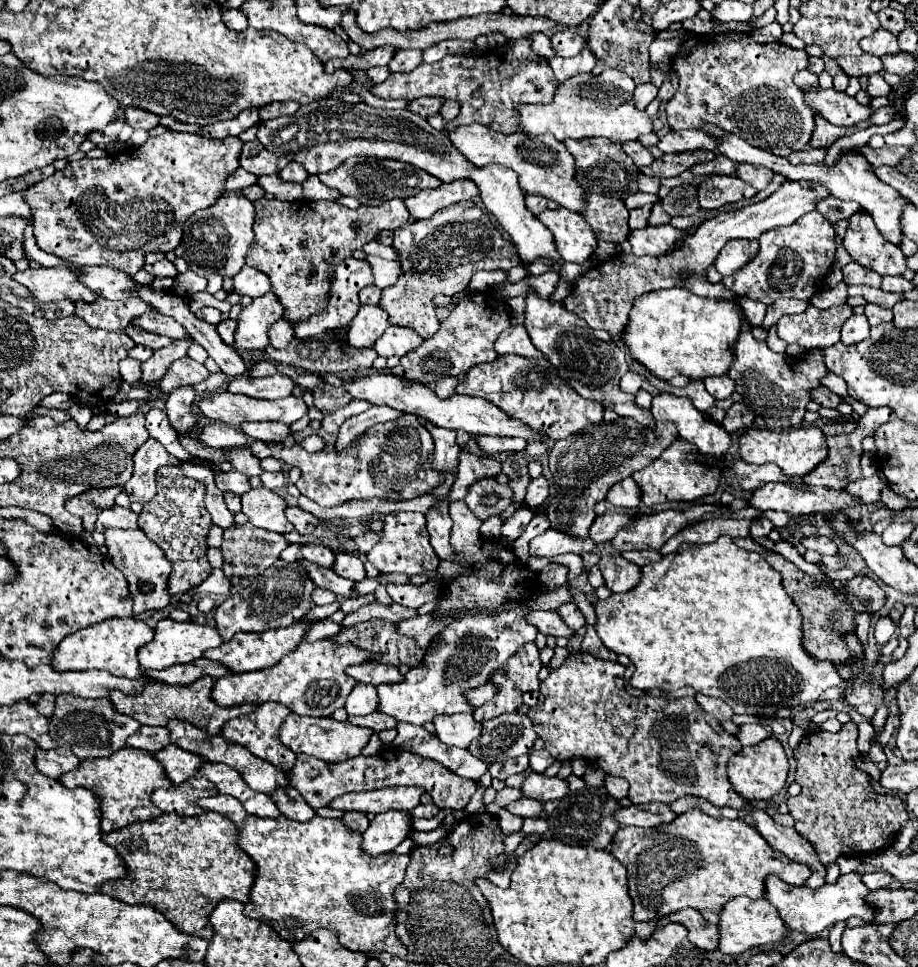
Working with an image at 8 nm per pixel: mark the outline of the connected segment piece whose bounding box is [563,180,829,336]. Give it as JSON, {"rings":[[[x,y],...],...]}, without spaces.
{"rings":[[[787,180],[769,198],[765,198],[757,204],[749,204],[745,208],[733,210],[733,212],[719,214],[719,216],[703,222],[699,226],[699,230],[693,236],[689,236],[687,242],[679,250],[675,250],[669,256],[641,256],[641,258],[637,258],[635,254],[617,254],[615,258],[601,262],[599,266],[591,268],[587,274],[577,278],[573,294],[567,296],[563,300],[563,304],[569,312],[577,312],[577,316],[583,318],[591,328],[603,328],[611,336],[619,336],[627,322],[627,314],[633,306],[633,300],[639,294],[659,290],[659,288],[679,286],[679,274],[687,274],[687,272],[705,274],[705,268],[715,262],[719,250],[725,246],[727,240],[747,238],[747,236],[759,238],[763,232],[767,232],[775,226],[789,226],[789,224],[797,222],[803,214],[815,210],[817,202],[825,196],[829,196],[829,190],[825,186],[819,186],[817,182]]]}

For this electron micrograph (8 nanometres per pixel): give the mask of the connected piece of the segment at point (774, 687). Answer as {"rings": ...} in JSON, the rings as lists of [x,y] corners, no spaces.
{"rings":[[[721,536],[711,544],[689,544],[683,542],[679,546],[677,552],[663,556],[659,562],[641,566],[641,580],[639,586],[635,586],[635,590],[629,590],[625,594],[611,594],[607,600],[595,600],[593,604],[595,614],[597,614],[597,622],[595,622],[595,630],[601,638],[601,642],[615,654],[625,654],[633,666],[635,672],[629,680],[629,684],[633,688],[641,688],[641,690],[651,690],[651,688],[663,688],[663,690],[677,690],[683,686],[691,686],[695,688],[699,694],[705,696],[715,696],[721,698],[723,702],[727,702],[735,714],[753,714],[753,716],[771,716],[781,708],[795,708],[799,704],[807,704],[819,698],[819,694],[823,690],[827,690],[829,686],[839,686],[843,682],[843,678],[839,676],[839,672],[835,670],[835,666],[831,662],[821,662],[817,658],[811,658],[805,650],[803,650],[803,640],[801,640],[801,616],[797,606],[793,604],[793,600],[787,596],[787,592],[781,586],[781,574],[777,570],[773,570],[765,558],[757,552],[749,552],[739,548],[731,536]]]}

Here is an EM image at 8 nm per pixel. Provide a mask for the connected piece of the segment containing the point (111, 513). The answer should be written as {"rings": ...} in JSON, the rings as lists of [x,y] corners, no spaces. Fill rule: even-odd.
{"rings":[[[113,506],[107,508],[99,514],[95,530],[103,532],[105,528],[135,528],[137,526],[137,514],[131,508],[121,508],[121,506]]]}

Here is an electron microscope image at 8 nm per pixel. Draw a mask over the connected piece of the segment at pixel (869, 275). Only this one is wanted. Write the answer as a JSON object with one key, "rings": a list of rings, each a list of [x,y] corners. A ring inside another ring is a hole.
{"rings":[[[849,262],[847,266],[843,266],[843,282],[849,286],[851,284],[865,284],[865,286],[879,288],[881,280],[883,280],[883,276],[879,276],[873,270],[867,270],[863,266],[855,266],[855,262]]]}

